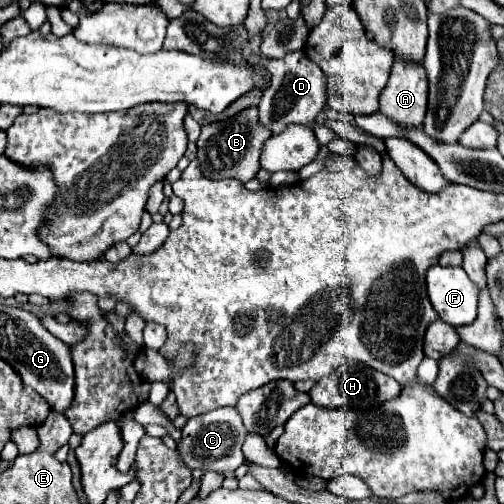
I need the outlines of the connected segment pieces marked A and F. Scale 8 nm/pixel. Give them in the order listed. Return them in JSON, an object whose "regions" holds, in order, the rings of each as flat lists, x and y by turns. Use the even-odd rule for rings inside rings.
{"regions":[[[394,60,390,80,380,94,380,114,394,118,398,126,422,126,428,104,426,70,420,64]],[[432,266,426,274,426,290,440,320,452,326,462,326,476,318,478,288,464,268]]]}

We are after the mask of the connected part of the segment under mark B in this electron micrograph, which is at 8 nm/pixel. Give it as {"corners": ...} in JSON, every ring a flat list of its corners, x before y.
{"corners":[[248,108,230,120,202,126,202,134,196,142,202,174,206,174,208,178,214,178,214,180,236,178,242,184,246,184,260,170,258,158,260,158,262,146,268,138,270,138,270,130,266,130,258,122,258,108]]}

